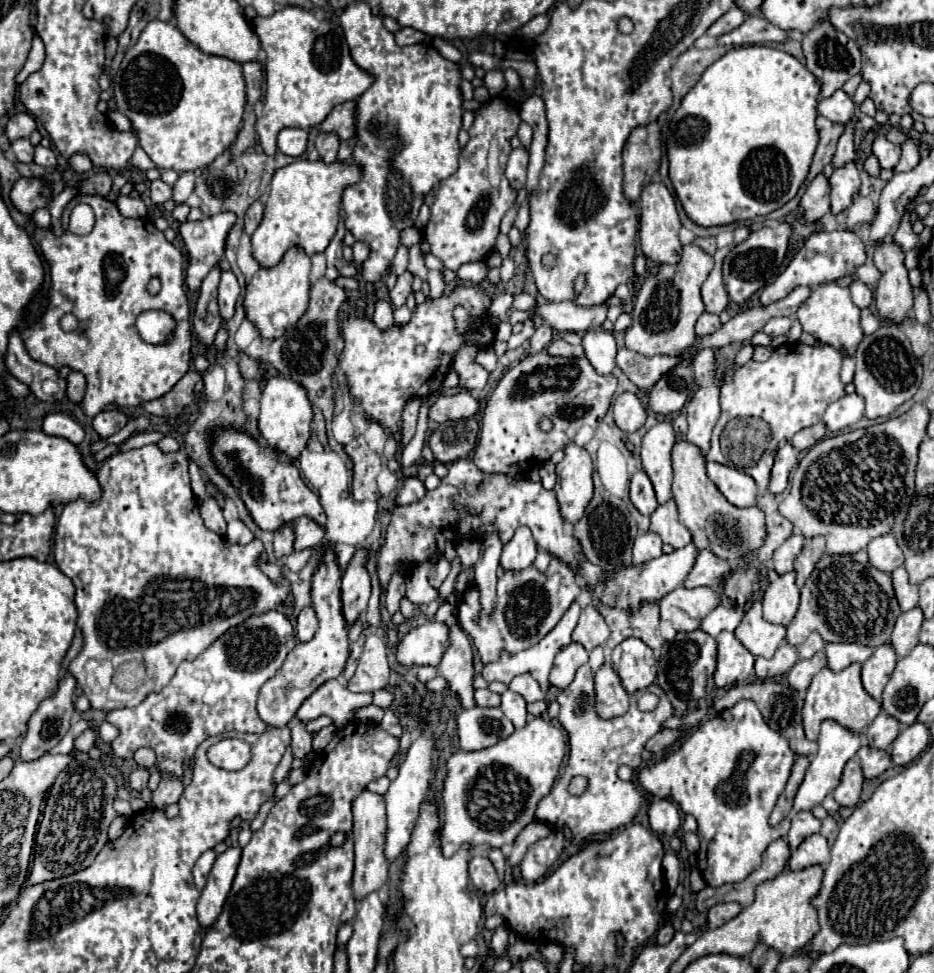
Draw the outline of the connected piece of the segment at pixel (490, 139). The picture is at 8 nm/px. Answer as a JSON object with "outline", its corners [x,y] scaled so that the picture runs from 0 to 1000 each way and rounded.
{"outline":[[[541,99],[526,101],[509,115],[509,125],[502,132],[504,142],[494,154],[491,173],[487,179],[472,185],[468,206],[461,212],[459,230],[453,238],[453,245],[461,251],[461,259],[476,271],[476,275],[489,277],[500,269],[517,269],[528,259],[536,224],[549,212],[554,199],[541,181],[524,181],[524,164],[532,164],[534,177],[541,175],[547,156],[545,146],[554,138],[556,127],[556,109],[551,109]]]}

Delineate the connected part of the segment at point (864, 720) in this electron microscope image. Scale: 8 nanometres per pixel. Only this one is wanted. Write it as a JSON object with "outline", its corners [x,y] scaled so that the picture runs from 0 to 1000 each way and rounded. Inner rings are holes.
{"outline":[[[911,682],[907,684],[903,691],[892,693],[888,687],[881,687],[868,701],[866,709],[864,709],[864,717],[862,717],[862,726],[860,726],[860,746],[862,746],[862,756],[866,761],[875,761],[877,756],[877,746],[881,740],[890,738],[896,740],[898,744],[922,752],[928,744],[933,744],[933,740],[941,734],[943,724],[939,719],[935,719],[933,715],[928,715],[928,711],[924,709],[922,703],[922,682]]]}

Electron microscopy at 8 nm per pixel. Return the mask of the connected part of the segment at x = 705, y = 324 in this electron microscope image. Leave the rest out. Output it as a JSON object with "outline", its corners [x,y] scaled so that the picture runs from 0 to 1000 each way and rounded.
{"outline":[[[753,321],[753,323],[751,323],[751,327],[746,329],[744,341],[746,341],[746,345],[748,345],[748,347],[753,347],[753,345],[763,343],[763,341],[766,341],[766,339],[770,339],[772,335],[774,335],[774,333],[772,333],[772,329],[770,329],[770,325],[768,325],[768,323]]]}

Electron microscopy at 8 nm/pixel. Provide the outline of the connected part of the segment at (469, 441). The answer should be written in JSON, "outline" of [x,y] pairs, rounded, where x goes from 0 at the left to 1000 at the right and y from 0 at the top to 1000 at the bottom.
{"outline":[[[498,430],[489,434],[474,434],[470,436],[464,446],[459,448],[459,458],[464,469],[472,477],[483,477],[491,471],[502,469],[502,465],[511,456],[513,438],[509,430]]]}

